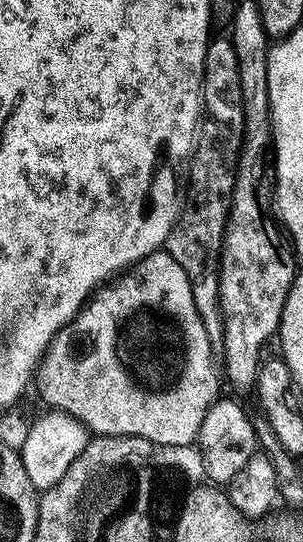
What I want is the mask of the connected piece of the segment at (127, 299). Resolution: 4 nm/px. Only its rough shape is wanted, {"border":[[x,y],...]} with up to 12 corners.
{"border":[[165,250],[106,281],[33,377],[97,436],[194,445],[220,395]]}

